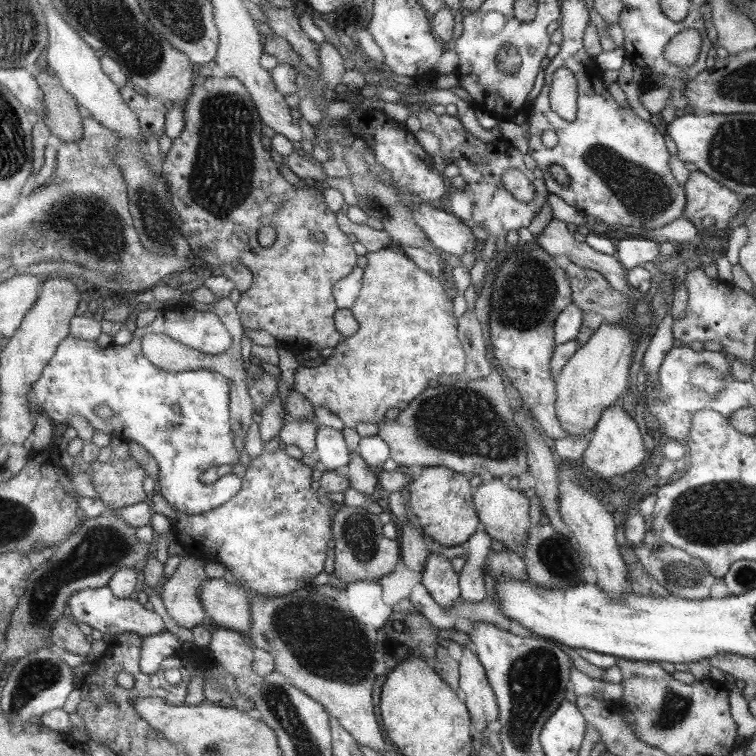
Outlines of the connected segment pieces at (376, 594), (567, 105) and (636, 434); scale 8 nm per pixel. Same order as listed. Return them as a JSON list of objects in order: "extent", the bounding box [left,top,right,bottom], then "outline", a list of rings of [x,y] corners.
[{"extent":[340,581,392,628],"outline":[[[368,581],[350,583],[344,589],[340,600],[367,628],[381,628],[392,611],[392,607],[382,601],[382,589],[378,583]]]},{"extent":[550,68,576,121],"outline":[[[559,68],[553,74],[550,90],[552,112],[565,121],[576,120],[576,82],[573,74],[565,68]]]},{"extent":[580,405,651,479],"outline":[[[619,405],[604,408],[594,431],[593,437],[580,458],[581,464],[599,475],[600,478],[610,479],[615,474],[622,475],[625,472],[630,472],[635,466],[642,464],[647,457],[651,456],[643,445],[643,438],[637,427],[637,422]]]}]

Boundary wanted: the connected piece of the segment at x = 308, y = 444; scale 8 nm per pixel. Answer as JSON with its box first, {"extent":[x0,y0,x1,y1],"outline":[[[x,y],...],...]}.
{"extent":[278,419,318,462],"outline":[[[287,419],[278,432],[280,446],[297,446],[302,456],[308,456],[310,462],[317,462],[317,453],[314,447],[314,436],[318,429],[314,420]]]}

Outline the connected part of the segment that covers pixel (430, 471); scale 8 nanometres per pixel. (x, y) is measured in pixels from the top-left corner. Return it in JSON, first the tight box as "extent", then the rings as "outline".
{"extent":[408,467,477,546],"outline":[[[423,467],[415,480],[409,482],[408,503],[409,512],[416,518],[416,525],[422,535],[440,546],[461,546],[461,542],[469,540],[477,528],[475,501],[471,500],[469,482],[465,475],[455,474],[452,469],[441,467]]]}

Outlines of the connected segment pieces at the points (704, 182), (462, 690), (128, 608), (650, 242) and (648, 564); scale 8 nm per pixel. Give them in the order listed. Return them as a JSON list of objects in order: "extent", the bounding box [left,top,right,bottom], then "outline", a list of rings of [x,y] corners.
[{"extent":[684,171,739,234],"outline":[[[700,171],[691,172],[684,183],[684,195],[687,202],[684,206],[684,215],[691,219],[691,222],[702,234],[705,232],[717,233],[727,231],[727,220],[737,212],[739,200],[732,189],[725,188],[719,182],[705,176]]]},{"extent":[457,649,499,732],"outline":[[[461,649],[460,659],[457,660],[458,691],[457,693],[468,705],[469,714],[474,722],[475,732],[479,732],[485,724],[499,719],[499,705],[495,697],[491,698],[491,687],[484,667],[473,655],[471,650]]]},{"extent":[66,586,164,637],"outline":[[[107,586],[83,589],[70,594],[66,608],[66,613],[73,616],[77,622],[83,622],[83,624],[91,626],[93,630],[99,630],[102,634],[131,632],[143,637],[159,634],[164,628],[161,617],[155,611],[147,612],[141,604],[133,602],[132,599],[117,597]]]},{"extent":[614,236,659,271],"outline":[[[651,236],[649,238],[626,238],[620,240],[614,249],[616,259],[627,271],[641,262],[656,262],[659,244]]]},{"extent":[632,528,717,600],"outline":[[[646,528],[641,544],[632,546],[632,548],[637,560],[643,565],[643,569],[657,584],[663,586],[669,595],[684,597],[687,600],[709,598],[709,588],[717,582],[717,579],[709,574],[707,566],[697,558],[689,556],[679,548],[665,544],[649,528]]]}]

